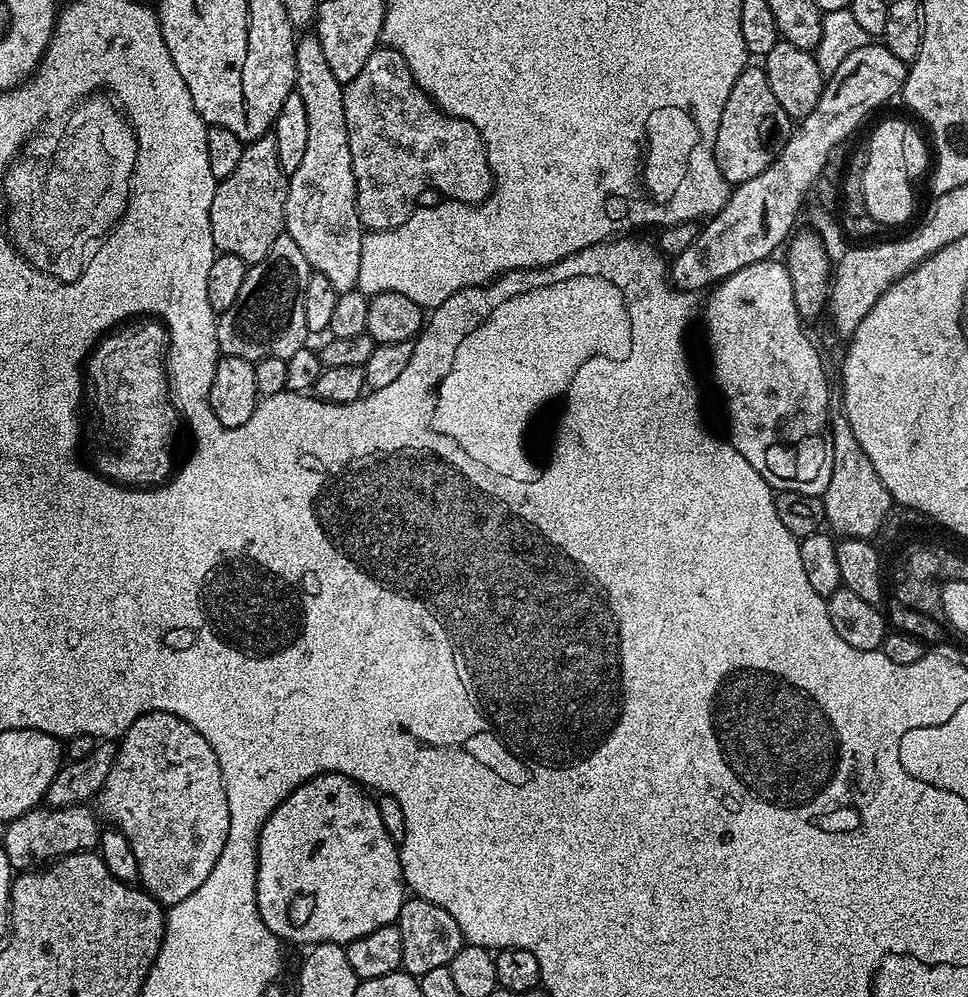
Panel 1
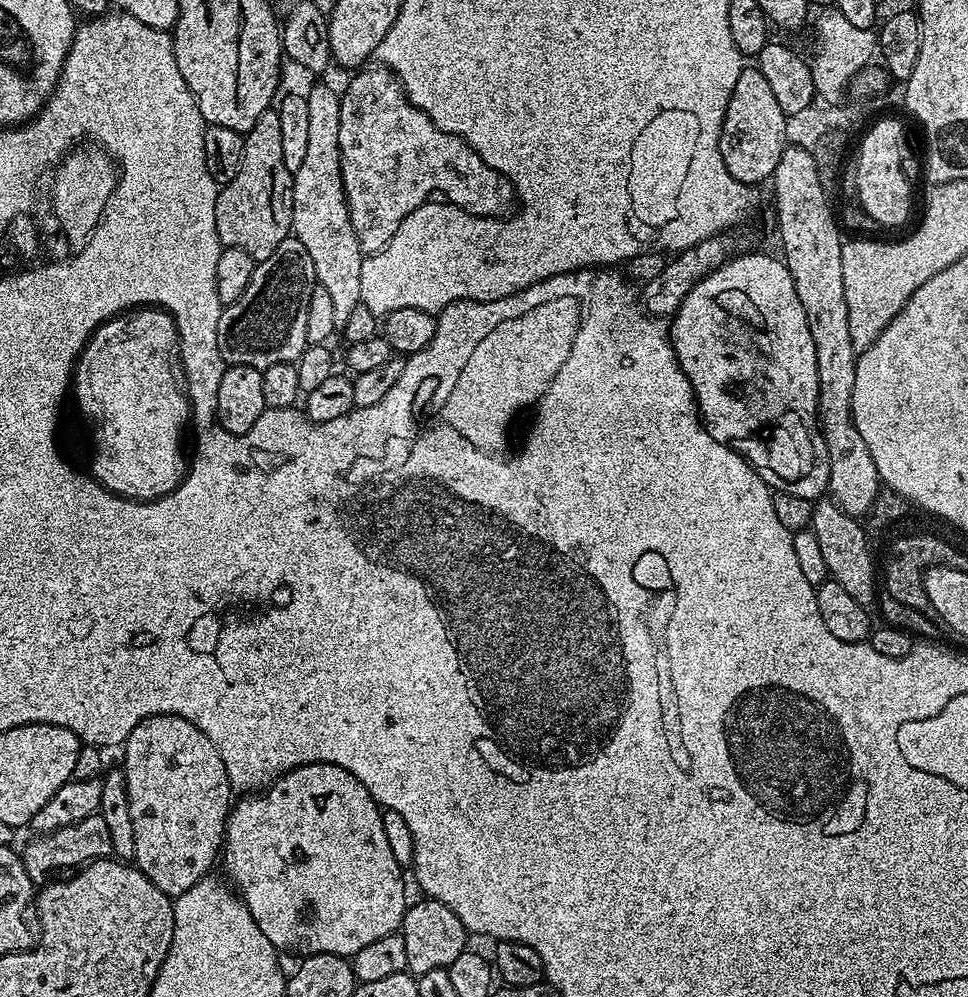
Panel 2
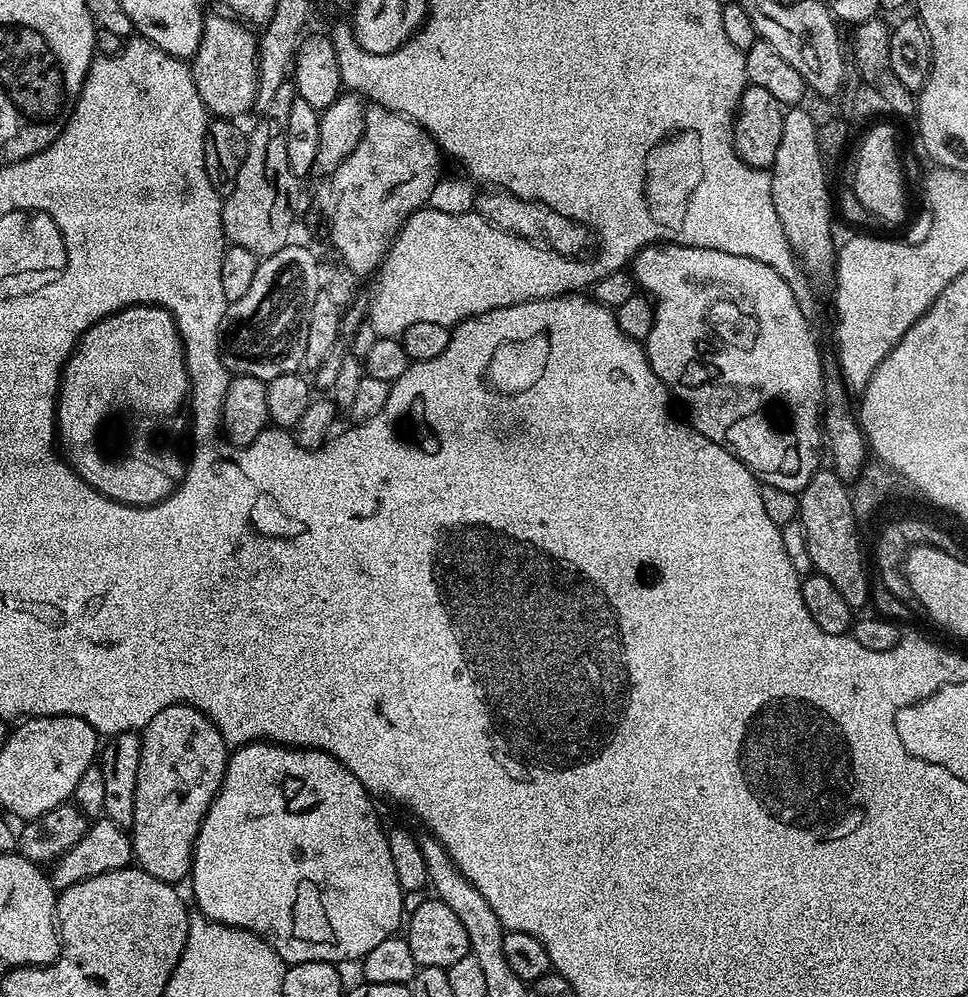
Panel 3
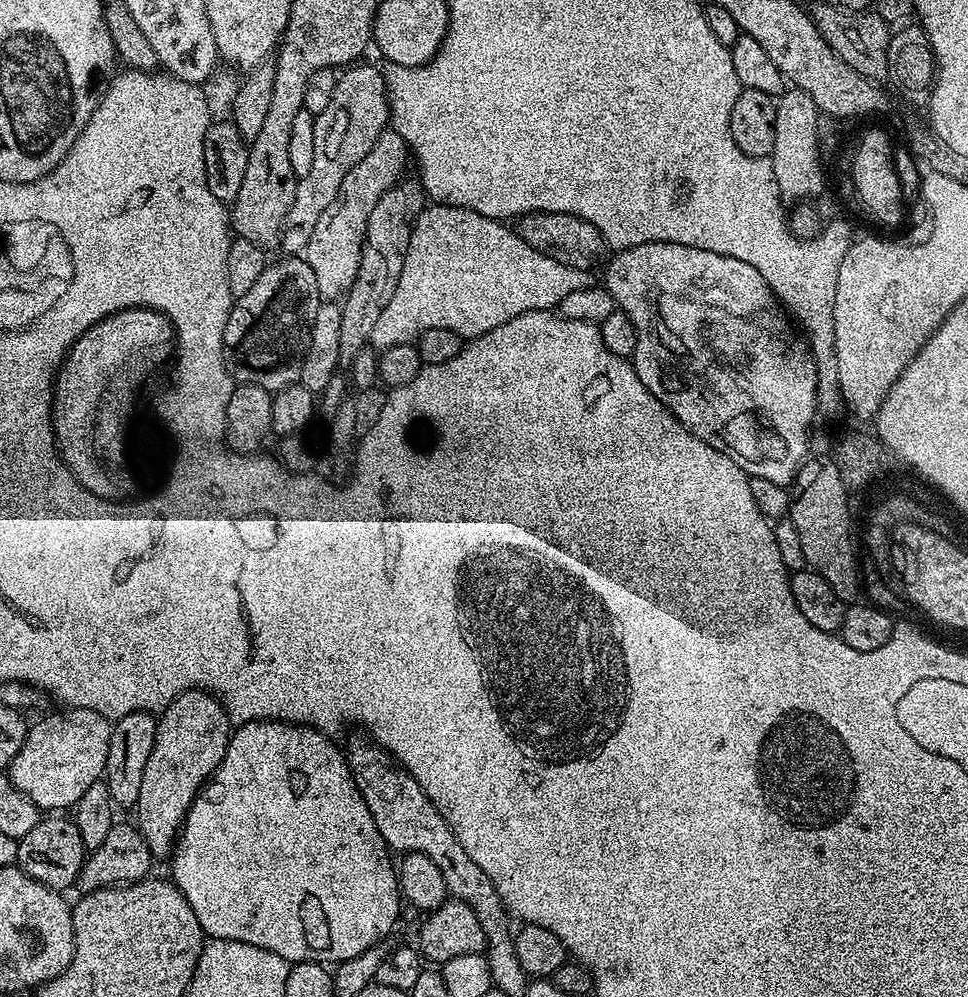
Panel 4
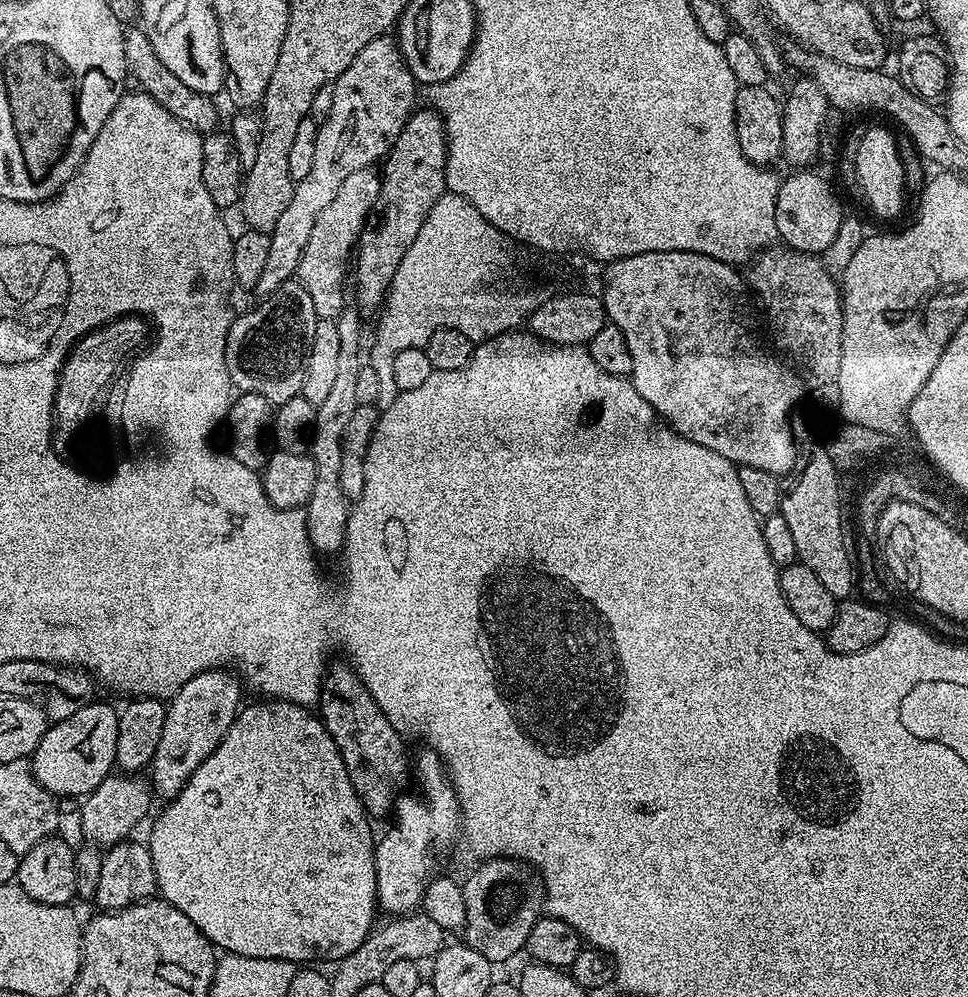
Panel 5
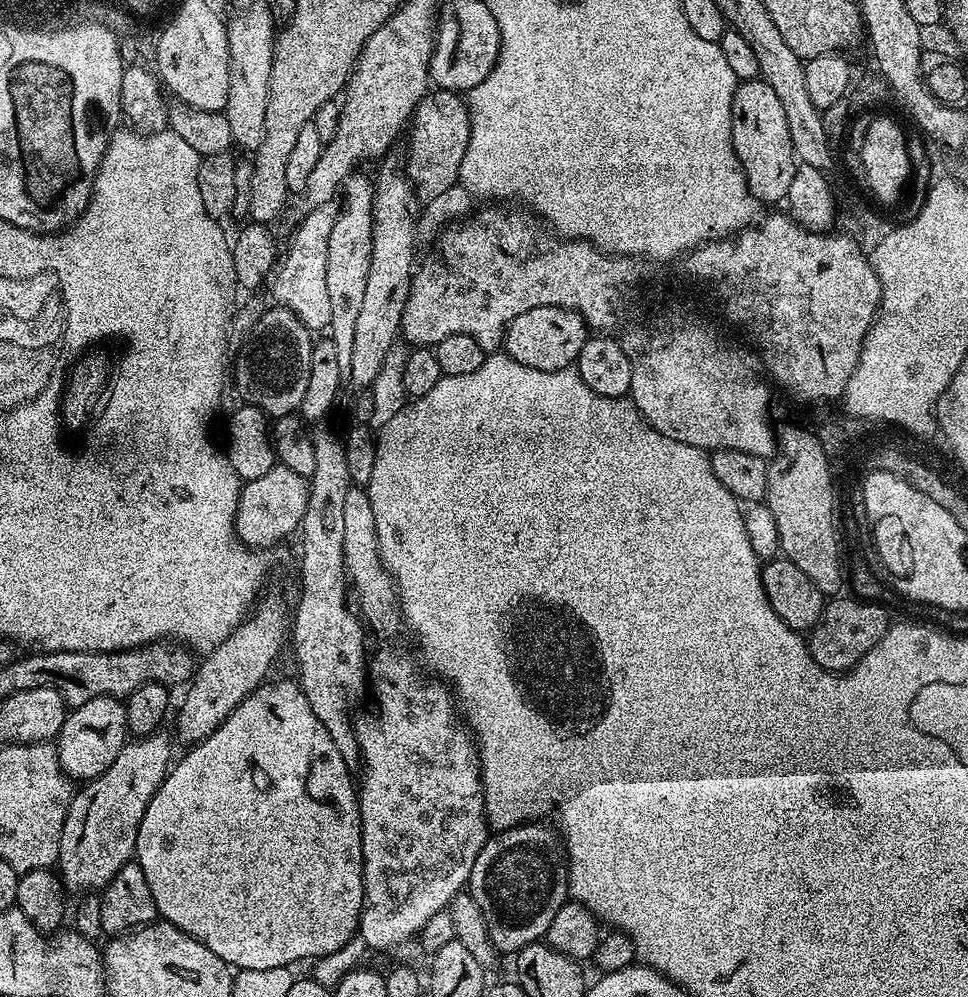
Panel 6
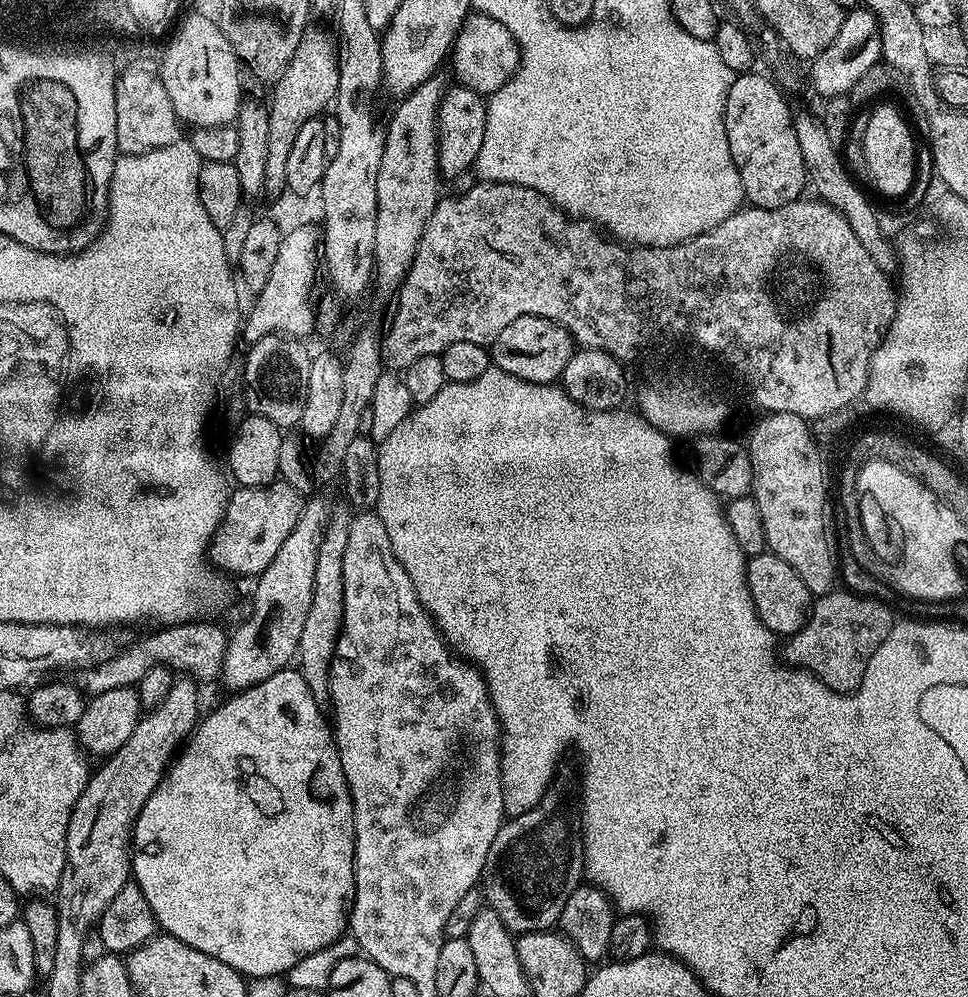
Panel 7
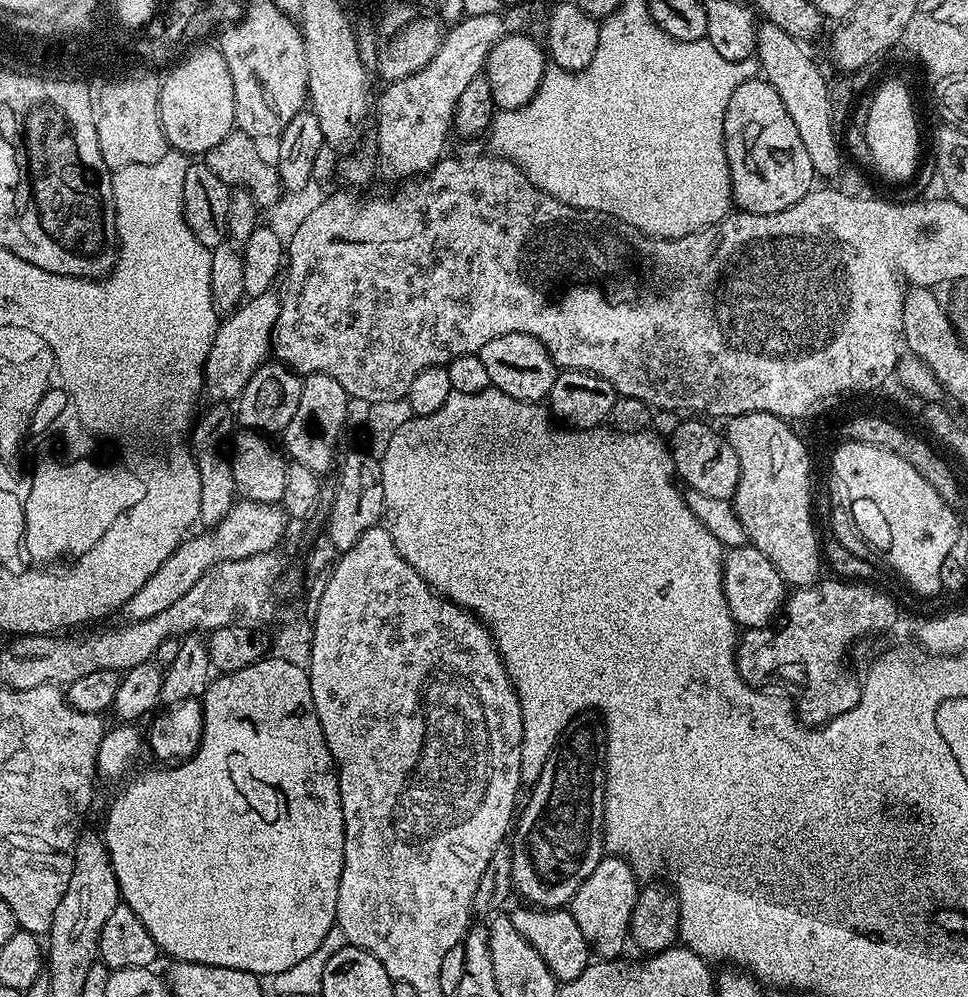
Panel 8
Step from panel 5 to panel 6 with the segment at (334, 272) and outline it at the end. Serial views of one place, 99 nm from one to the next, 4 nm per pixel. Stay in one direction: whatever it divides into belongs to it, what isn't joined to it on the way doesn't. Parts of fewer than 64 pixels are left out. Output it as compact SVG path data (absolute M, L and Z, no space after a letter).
M335 199L327 200L307 209L304 221L296 228L292 236L292 245L283 249L282 259L274 272L272 296L277 305L296 313L296 317L309 330L327 329L330 322L330 294L326 291L326 246L330 246L330 230L334 230L334 222L338 211Z

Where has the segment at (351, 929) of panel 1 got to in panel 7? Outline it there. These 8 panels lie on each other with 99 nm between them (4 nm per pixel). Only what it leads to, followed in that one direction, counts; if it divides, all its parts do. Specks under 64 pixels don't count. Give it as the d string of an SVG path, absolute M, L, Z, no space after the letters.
M292 666L286 667L278 674L266 678L262 683L233 691L231 695L232 697L229 700L222 701L208 717L205 715L196 724L194 731L187 737L186 743L183 745L182 751L184 750L184 753L181 754L180 752L175 757L174 763L167 769L162 781L160 781L154 792L150 794L149 798L146 799L140 813L136 816L136 823L132 829L130 841L130 872L134 877L134 883L142 890L146 902L150 902L150 910L156 916L157 925L167 935L186 942L186 946L194 946L194 950L202 950L202 954L210 954L210 958L218 958L218 962L226 962L226 966L230 966L245 978L259 978L262 976L283 977L294 965L302 962L302 958L306 958L306 954L314 954L314 950L322 950L345 935L346 921L350 911L352 891L354 890L354 850L356 849L356 839L354 838L354 806L350 798L348 783L342 774L342 762L338 758L336 740L332 736L329 717L325 713L324 716L320 713L320 708L322 708L321 701L317 700L316 695L310 690L310 686L306 686L306 678L299 670Z

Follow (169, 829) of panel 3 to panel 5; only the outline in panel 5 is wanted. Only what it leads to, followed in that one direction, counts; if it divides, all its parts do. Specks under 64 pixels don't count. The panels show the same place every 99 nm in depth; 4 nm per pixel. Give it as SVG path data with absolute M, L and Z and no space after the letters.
M213 670L190 678L190 682L181 686L176 695L167 701L162 739L158 741L150 765L151 791L157 797L177 796L194 770L198 770L198 766L202 766L202 762L206 762L206 758L214 754L242 707L240 688L242 689L241 681L231 671Z

